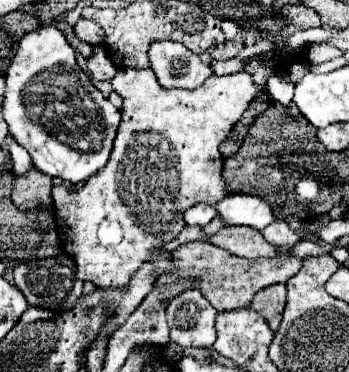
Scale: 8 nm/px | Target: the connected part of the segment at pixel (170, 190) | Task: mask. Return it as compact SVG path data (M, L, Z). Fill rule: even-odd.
M119 69L117 75L111 79L111 85L113 85L113 91L121 95L123 99L123 107L121 107L121 125L119 125L119 131L117 131L117 137L113 141L113 151L111 151L111 157L105 165L103 171L95 173L81 189L77 189L75 193L67 193L65 187L53 187L53 199L55 199L55 221L57 221L57 231L59 231L59 239L61 239L61 249L67 251L75 265L77 265L77 277L81 281L91 281L95 287L107 287L107 289L125 289L125 285L129 283L131 275L145 263L145 261L153 261L155 267L157 267L157 275L163 275L165 271L169 271L171 267L171 257L163 257L163 253L159 253L159 247L167 241L171 241L183 227L185 227L185 221L183 221L183 213L187 207L195 205L195 203L207 203L215 204L219 199L223 199L227 195L225 191L225 185L223 185L223 177L221 177L221 171L223 171L223 157L219 153L219 145L221 141L229 135L229 131L235 127L235 123L241 119L241 115L245 113L245 109L251 105L251 101L259 95L267 95L267 87L257 87L255 81L251 79L249 73L233 73L233 75L225 75L225 77L219 77L219 75L211 75L201 87L197 89L163 89L157 79L155 79L155 73L151 69Z

